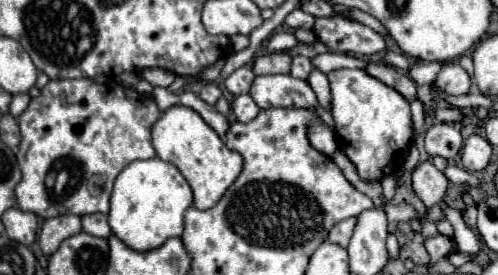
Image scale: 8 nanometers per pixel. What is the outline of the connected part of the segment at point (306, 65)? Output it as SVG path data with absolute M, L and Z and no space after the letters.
M301 55L293 57L293 65L291 65L291 75L293 75L293 77L307 79L307 77L309 77L309 73L311 73L311 69L313 69L313 65L311 65L311 59L307 59L307 57L301 57Z

